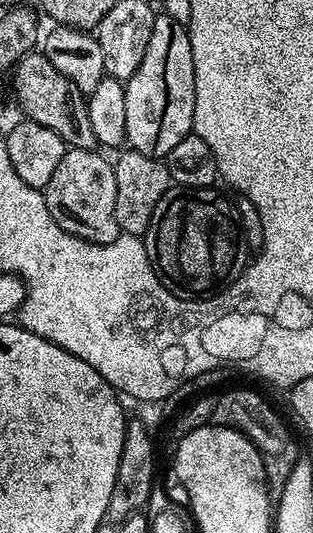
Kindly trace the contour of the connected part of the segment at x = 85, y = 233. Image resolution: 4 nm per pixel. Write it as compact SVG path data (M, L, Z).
M68 148L42 191L54 222L62 230L91 244L109 244L122 235L114 214L118 186L114 182L113 165L99 154L104 155L91 148Z

